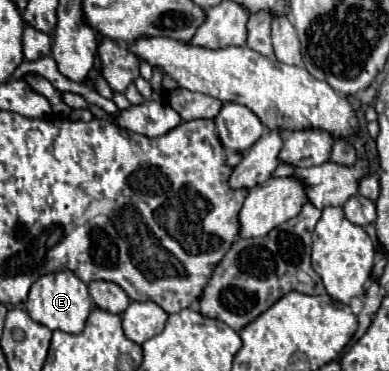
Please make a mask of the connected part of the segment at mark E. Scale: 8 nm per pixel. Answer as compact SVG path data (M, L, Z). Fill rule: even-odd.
M70 270L50 272L38 278L34 286L30 286L28 300L26 300L26 312L34 322L50 330L62 330L72 334L80 334L84 330L90 310L92 310L92 298L88 294L88 286Z

